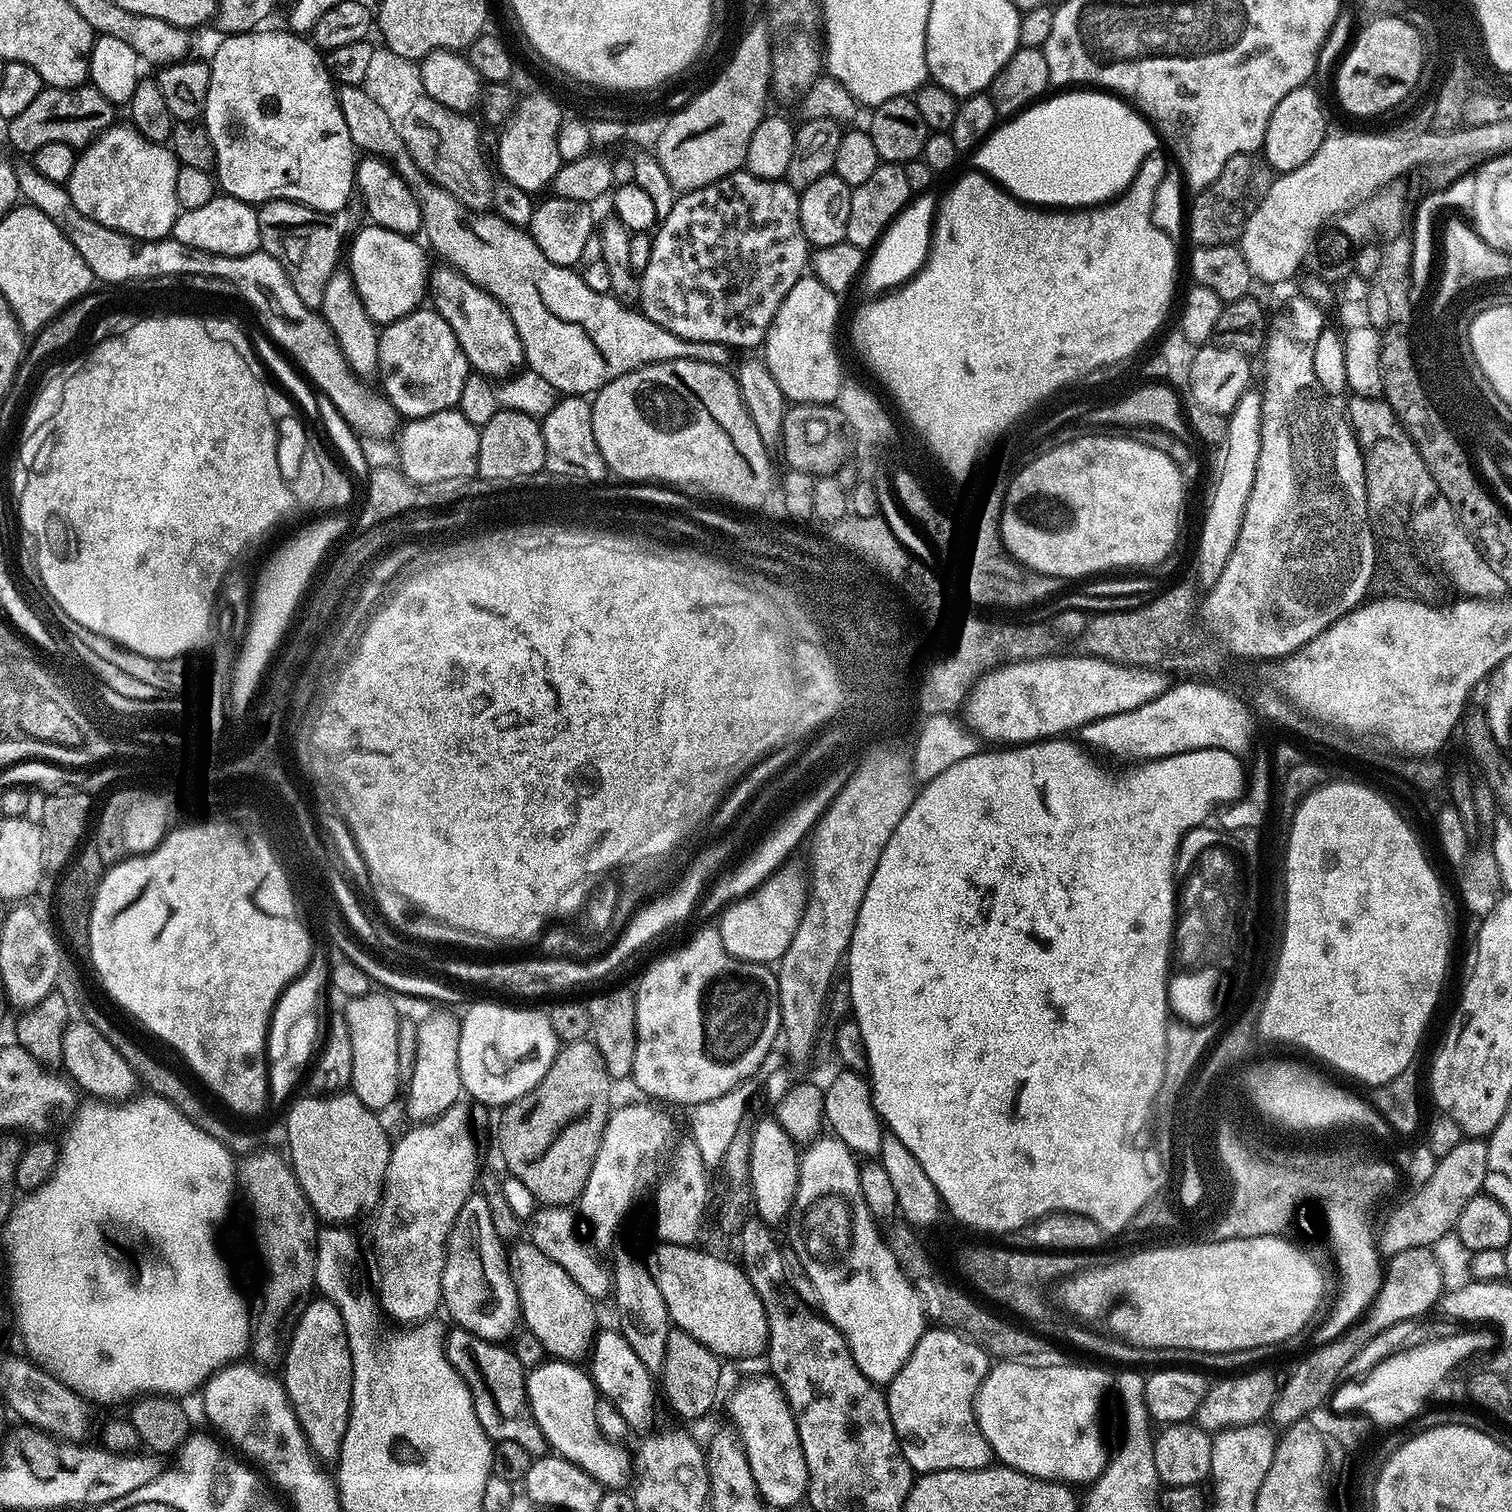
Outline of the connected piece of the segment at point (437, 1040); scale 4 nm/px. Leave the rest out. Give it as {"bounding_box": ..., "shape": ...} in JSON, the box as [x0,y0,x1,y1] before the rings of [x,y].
{"bounding_box":[406,1010,462,1122],"shape":[[[436,1010],[433,1016],[422,1019],[416,1025],[416,1037],[418,1038],[418,1050],[412,1077],[406,1086],[408,1088],[408,1116],[412,1122],[427,1122],[437,1120],[450,1106],[454,1106],[461,1099],[462,1085],[460,1071],[458,1070],[458,1038],[460,1037],[460,1020],[452,1017],[448,1010]]]}

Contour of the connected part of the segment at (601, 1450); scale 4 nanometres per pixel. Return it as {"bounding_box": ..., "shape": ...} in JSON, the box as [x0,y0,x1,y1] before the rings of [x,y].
{"bounding_box":[527,1359,634,1490],"shape":[[[549,1359],[527,1373],[528,1405],[534,1418],[548,1439],[549,1449],[555,1455],[564,1457],[571,1464],[577,1464],[586,1474],[595,1477],[608,1490],[620,1490],[629,1483],[634,1472],[634,1460],[626,1449],[613,1437],[604,1435],[598,1426],[596,1401],[598,1389],[591,1375],[584,1372],[579,1363],[567,1360]]]}

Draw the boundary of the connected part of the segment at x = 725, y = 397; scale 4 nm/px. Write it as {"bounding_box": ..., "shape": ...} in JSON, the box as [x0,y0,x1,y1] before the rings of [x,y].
{"bounding_box":[591,360,774,508],"shape":[[[674,360],[674,361],[658,361],[657,364],[648,364],[643,365],[641,368],[635,369],[632,372],[627,372],[622,374],[618,378],[614,378],[614,382],[610,382],[606,386],[602,386],[600,391],[595,393],[594,399],[591,401],[592,406],[592,421],[594,422],[594,442],[598,442],[598,450],[602,454],[602,458],[606,463],[608,463],[609,473],[621,476],[622,479],[626,480],[625,482],[643,482],[642,480],[657,480],[660,484],[693,484],[696,488],[701,488],[704,492],[709,492],[712,496],[717,496],[720,500],[725,500],[728,504],[737,504],[740,508],[756,508],[764,499],[768,496],[768,491],[771,488],[774,488],[774,480],[772,484],[772,464],[768,461],[768,456],[770,456],[770,450],[765,447],[762,442],[762,438],[758,438],[758,430],[754,426],[754,422],[750,418],[750,414],[746,410],[746,406],[742,402],[740,397],[740,388],[736,384],[736,377],[727,367],[720,367],[718,365],[711,365],[707,362],[698,362],[692,360]]]}

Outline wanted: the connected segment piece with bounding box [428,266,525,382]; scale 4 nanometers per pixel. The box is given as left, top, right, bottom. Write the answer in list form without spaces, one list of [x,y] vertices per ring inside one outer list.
[[[447,266],[433,267],[428,278],[431,307],[439,316],[446,318],[458,346],[466,354],[469,365],[477,373],[503,382],[516,375],[525,367],[522,342],[510,314],[484,288],[471,284],[461,272]]]

